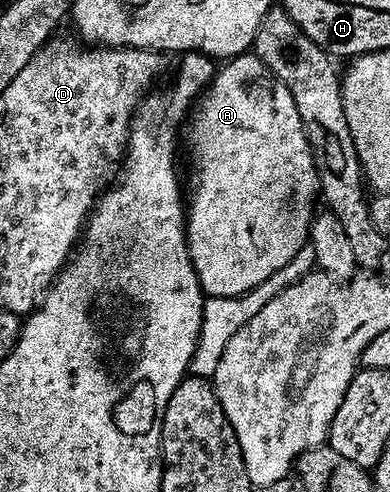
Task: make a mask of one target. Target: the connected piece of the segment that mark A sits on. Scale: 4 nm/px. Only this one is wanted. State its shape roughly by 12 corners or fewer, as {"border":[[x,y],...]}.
{"border":[[225,60],[184,123],[207,296],[307,246],[318,171],[292,93]]}

